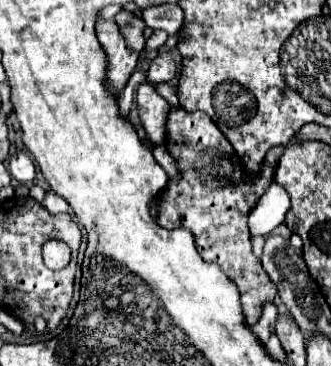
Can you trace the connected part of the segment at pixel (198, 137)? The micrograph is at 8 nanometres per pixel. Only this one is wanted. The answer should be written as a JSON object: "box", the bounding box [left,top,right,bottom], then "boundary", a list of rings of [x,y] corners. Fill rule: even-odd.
{"box":[157,83,283,325],"boundary":[[[167,83],[157,85],[157,93],[171,105],[167,119],[167,147],[181,169],[181,179],[171,179],[163,191],[159,225],[167,229],[185,227],[195,233],[201,257],[207,263],[217,263],[223,273],[235,281],[241,291],[241,305],[247,317],[247,325],[255,325],[261,315],[261,305],[275,299],[277,287],[251,251],[247,215],[273,181],[277,161],[283,155],[283,145],[269,149],[261,163],[261,171],[253,177],[253,181],[249,181],[233,145],[203,111],[185,111],[177,101],[175,87]]]}

